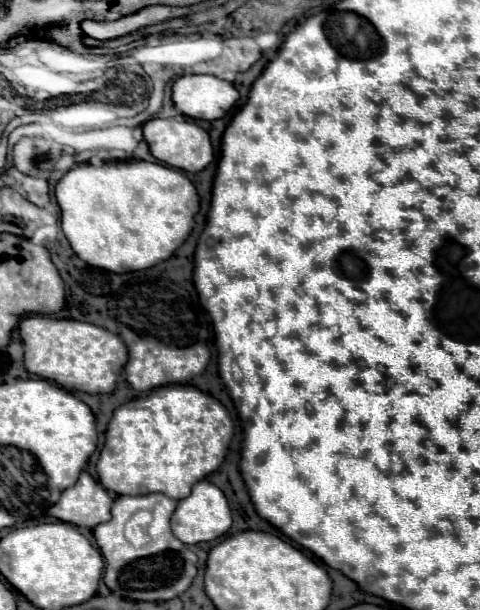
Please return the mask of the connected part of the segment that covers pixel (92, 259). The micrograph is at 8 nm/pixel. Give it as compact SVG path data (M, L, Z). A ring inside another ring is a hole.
M110 161L102 165L76 165L56 185L56 201L62 215L62 231L72 251L88 265L110 271L128 273L150 269L166 261L192 233L194 215L200 199L192 181L176 169L148 161Z

